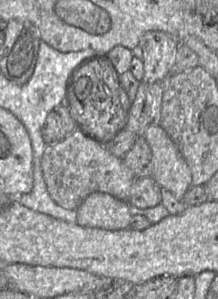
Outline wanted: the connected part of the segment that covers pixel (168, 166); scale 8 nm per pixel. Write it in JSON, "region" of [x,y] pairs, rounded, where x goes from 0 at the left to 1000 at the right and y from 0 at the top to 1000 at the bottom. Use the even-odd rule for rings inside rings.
{"region":[[[683,415],[656,458],[697,508],[697,592],[739,632],[766,632],[835,672],[881,619],[881,585],[807,482],[734,418]]]}

